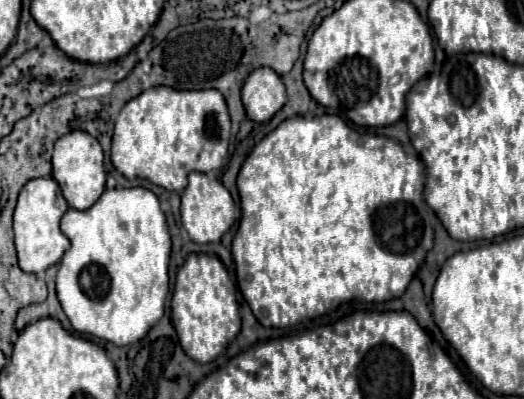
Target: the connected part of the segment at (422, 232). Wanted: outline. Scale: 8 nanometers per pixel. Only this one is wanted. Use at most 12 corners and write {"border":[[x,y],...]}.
{"border":[[338,115],[237,176],[238,287],[264,327],[400,297],[426,175]]}

